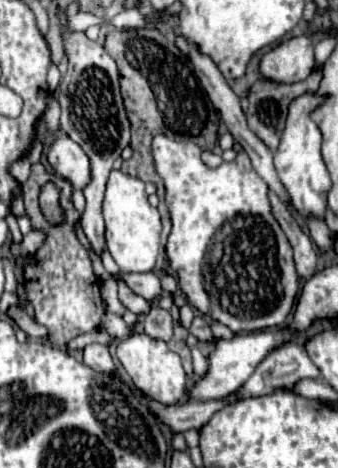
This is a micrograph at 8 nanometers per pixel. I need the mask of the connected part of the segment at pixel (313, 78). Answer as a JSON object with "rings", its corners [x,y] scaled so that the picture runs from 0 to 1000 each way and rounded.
{"rings":[[[920,154],[920,162],[908,171],[879,175],[879,179],[820,179],[820,175],[802,175],[802,171],[760,171],[737,188],[737,205],[731,205],[737,209],[737,235],[731,235],[737,274],[743,274],[743,282],[754,282],[784,303],[784,312],[802,325],[814,325],[820,312],[825,312],[831,282],[837,282],[843,252],[849,252],[849,231],[855,231],[861,214],[873,214],[885,201],[932,197],[944,188],[944,175],[950,175],[950,154]]]}

